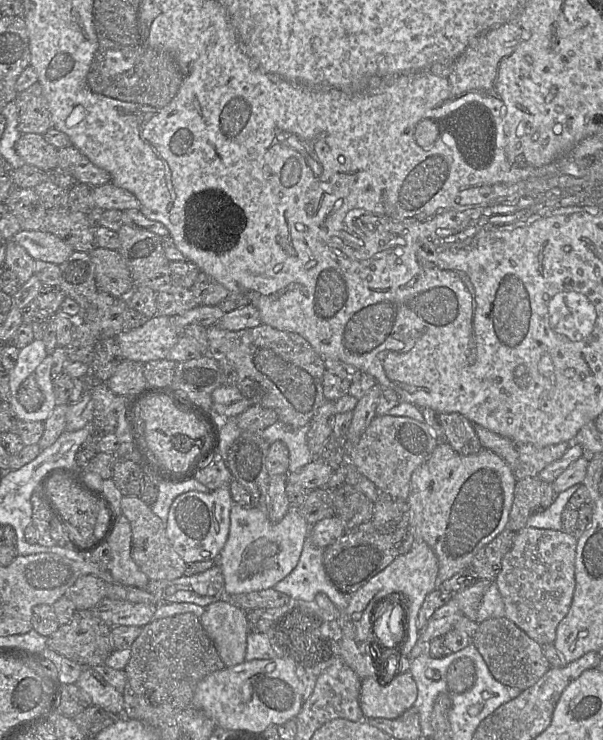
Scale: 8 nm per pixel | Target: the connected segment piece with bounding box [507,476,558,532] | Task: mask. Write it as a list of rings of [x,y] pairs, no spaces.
[[[538,476],[517,480],[507,528],[518,532],[526,527],[528,518],[550,507],[557,495],[552,483]]]

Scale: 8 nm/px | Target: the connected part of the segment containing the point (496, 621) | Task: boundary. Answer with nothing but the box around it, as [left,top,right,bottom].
[472,616,550,690]

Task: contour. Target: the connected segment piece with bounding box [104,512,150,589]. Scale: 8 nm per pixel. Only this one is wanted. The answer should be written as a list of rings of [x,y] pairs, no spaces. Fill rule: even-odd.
[[[115,512],[111,515],[111,527],[105,543],[109,544],[111,550],[108,572],[113,582],[129,587],[145,588],[150,580],[132,559],[132,531],[125,516],[117,516]]]

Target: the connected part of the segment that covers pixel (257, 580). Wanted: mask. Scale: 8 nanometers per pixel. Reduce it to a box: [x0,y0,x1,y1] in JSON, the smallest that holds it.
[220,502,310,595]

